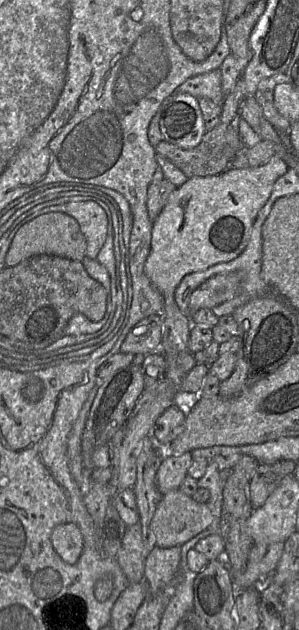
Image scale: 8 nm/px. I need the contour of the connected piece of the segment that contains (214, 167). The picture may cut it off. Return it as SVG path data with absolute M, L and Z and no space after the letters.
M218 123L206 131L201 142L192 149L180 148L163 139L155 146L155 151L180 169L187 178L192 178L222 173L242 147L239 133Z

